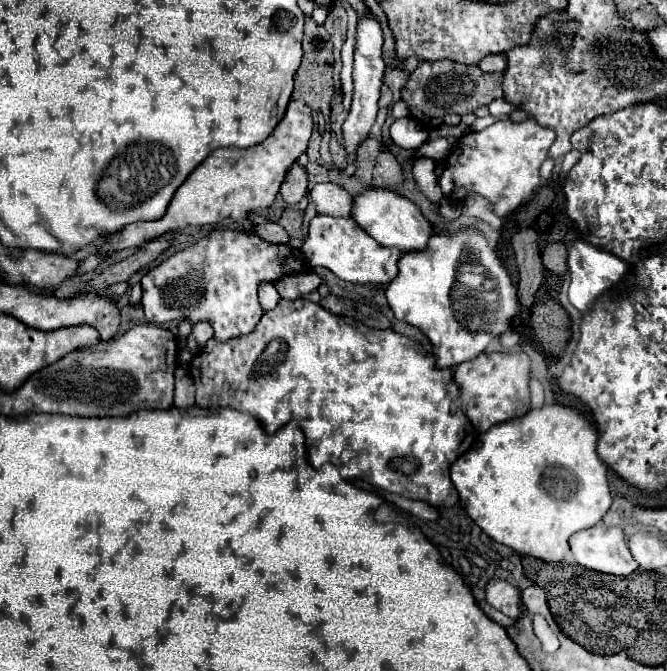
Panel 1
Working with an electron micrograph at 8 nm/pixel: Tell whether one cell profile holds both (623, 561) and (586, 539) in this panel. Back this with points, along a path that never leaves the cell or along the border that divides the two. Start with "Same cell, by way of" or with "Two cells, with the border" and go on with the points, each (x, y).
Same cell, by way of (614, 561)

